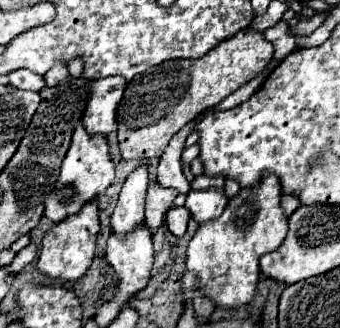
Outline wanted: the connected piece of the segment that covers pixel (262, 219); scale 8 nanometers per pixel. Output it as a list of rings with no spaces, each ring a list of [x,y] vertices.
[[[264,177],[262,185],[254,189],[240,189],[240,193],[228,201],[218,221],[210,221],[198,227],[186,251],[186,269],[194,271],[200,281],[200,293],[208,297],[216,307],[238,309],[252,301],[260,277],[260,257],[278,249],[288,233],[288,219],[280,207],[278,181]]]

